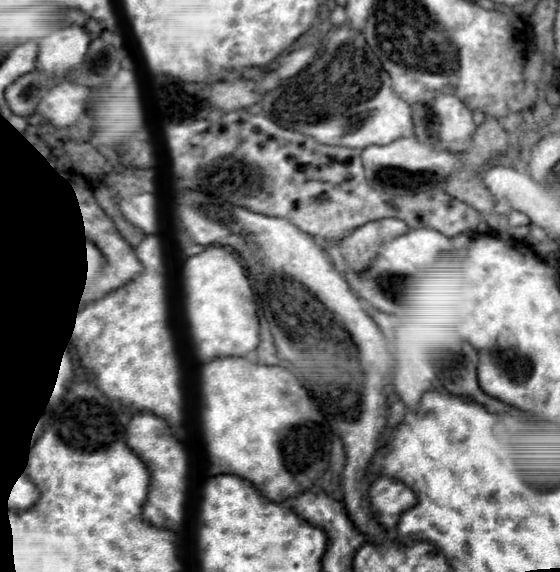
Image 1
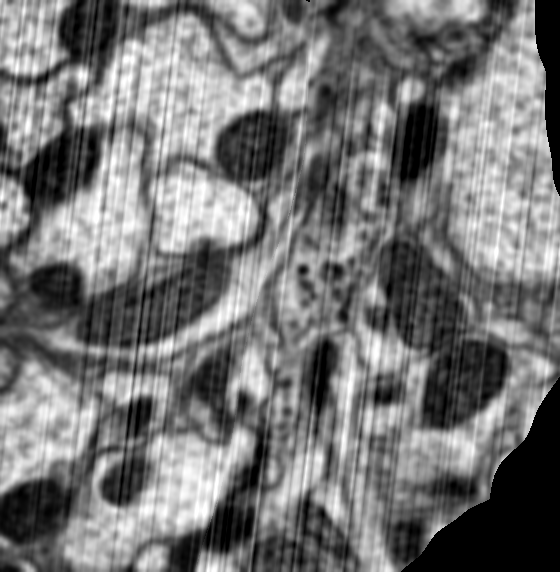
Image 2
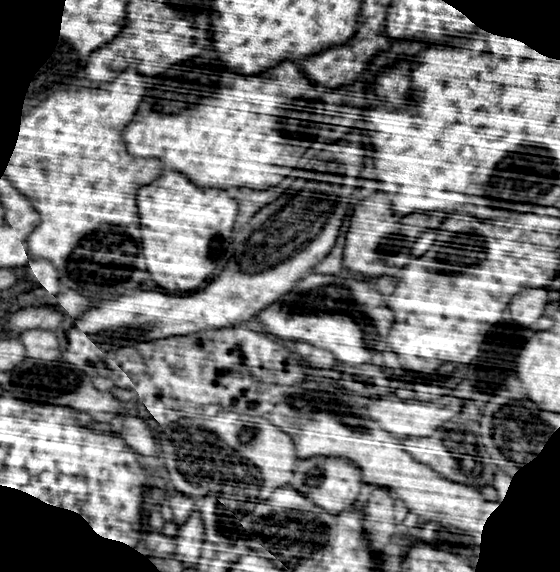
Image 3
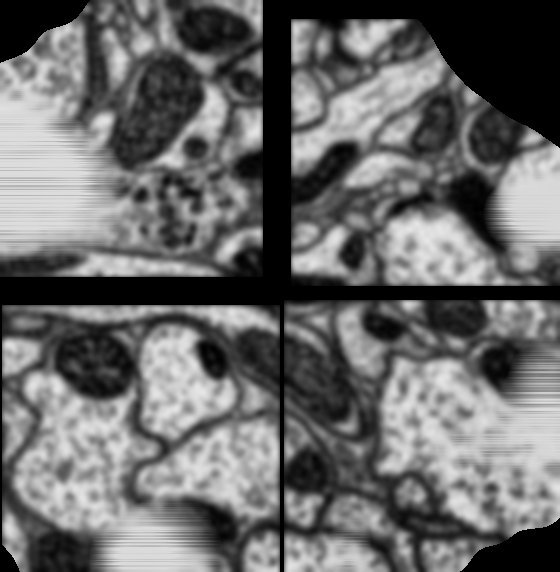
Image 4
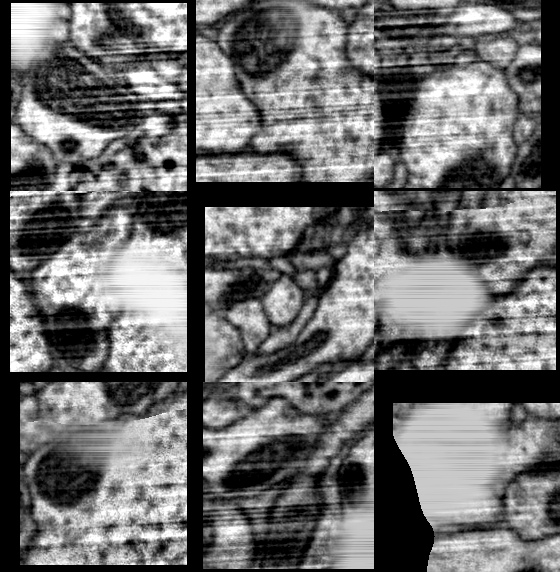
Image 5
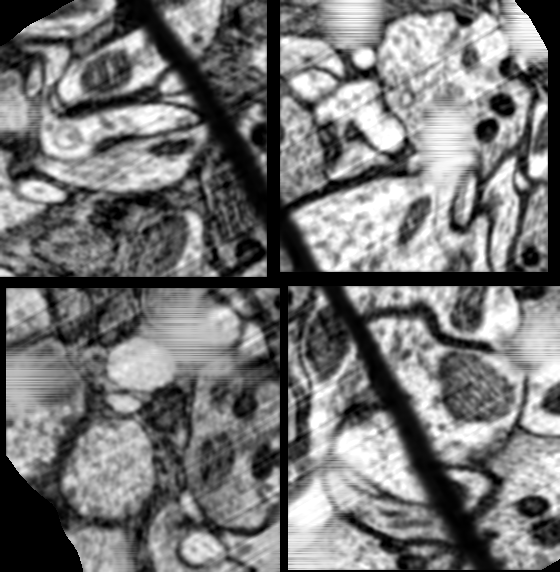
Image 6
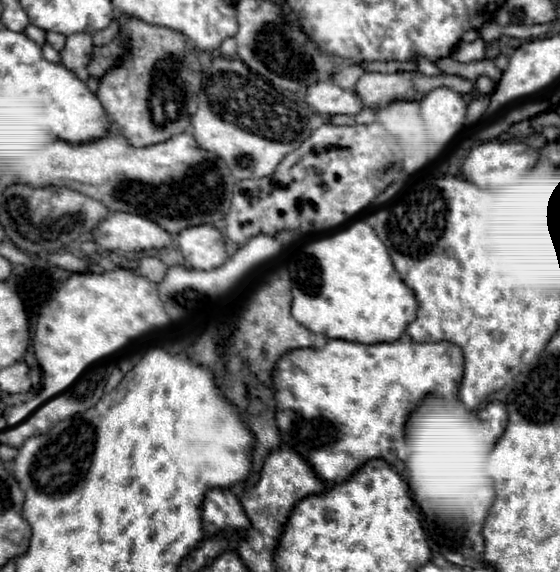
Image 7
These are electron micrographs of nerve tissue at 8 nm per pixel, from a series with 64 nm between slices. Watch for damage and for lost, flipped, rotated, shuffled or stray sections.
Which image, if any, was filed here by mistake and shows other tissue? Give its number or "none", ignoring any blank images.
6

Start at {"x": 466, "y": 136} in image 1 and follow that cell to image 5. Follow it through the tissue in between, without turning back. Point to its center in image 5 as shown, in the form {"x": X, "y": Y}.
{"x": 538, "y": 505}

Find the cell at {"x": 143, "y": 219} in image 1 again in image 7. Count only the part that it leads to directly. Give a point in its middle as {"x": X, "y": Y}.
{"x": 493, "y": 165}

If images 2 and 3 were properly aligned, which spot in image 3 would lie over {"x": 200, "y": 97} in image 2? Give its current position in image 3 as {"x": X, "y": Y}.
{"x": 77, "y": 191}

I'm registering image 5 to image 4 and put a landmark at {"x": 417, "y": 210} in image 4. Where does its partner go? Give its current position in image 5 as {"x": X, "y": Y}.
{"x": 447, "y": 76}

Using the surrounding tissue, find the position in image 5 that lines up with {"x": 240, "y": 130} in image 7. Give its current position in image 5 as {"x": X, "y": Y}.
{"x": 69, "y": 115}

